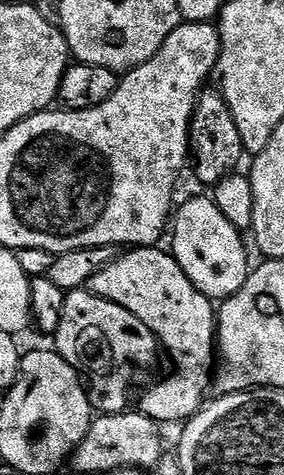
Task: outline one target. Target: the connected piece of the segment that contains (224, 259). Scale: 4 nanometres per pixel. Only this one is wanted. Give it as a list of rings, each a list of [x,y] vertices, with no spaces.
[[[211,196],[192,197],[181,209],[179,206],[174,213],[174,224],[170,229],[170,237],[171,233],[170,252],[172,256],[176,258],[182,271],[186,271],[190,283],[194,283],[194,287],[198,287],[198,291],[202,291],[213,302],[220,303],[226,297],[233,297],[244,286],[250,272],[250,264],[248,265],[248,253],[244,250],[244,241],[240,238],[243,237],[241,230],[233,227],[230,219],[226,219],[226,215],[222,215],[222,211],[218,211]]]

